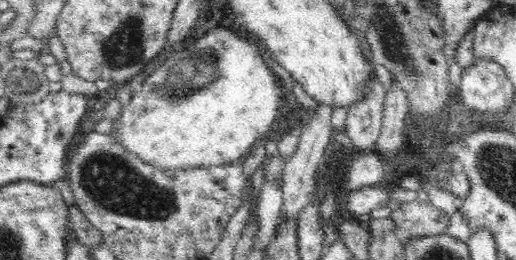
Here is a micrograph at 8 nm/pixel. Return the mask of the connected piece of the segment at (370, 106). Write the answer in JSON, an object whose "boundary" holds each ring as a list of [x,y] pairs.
{"boundary":[[[375,73],[370,77],[370,89],[362,101],[352,103],[345,119],[345,133],[359,153],[373,151],[381,132],[383,101],[387,94]]]}

